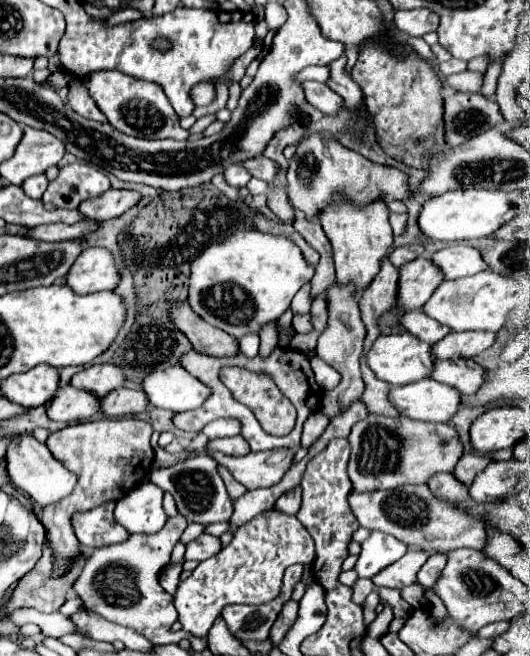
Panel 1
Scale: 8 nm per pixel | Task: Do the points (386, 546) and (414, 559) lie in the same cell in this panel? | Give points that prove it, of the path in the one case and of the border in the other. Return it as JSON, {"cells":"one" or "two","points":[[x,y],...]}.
{"cells":"two","points":[[371,579],[383,569],[387,569],[388,566],[396,563],[410,548]]}

